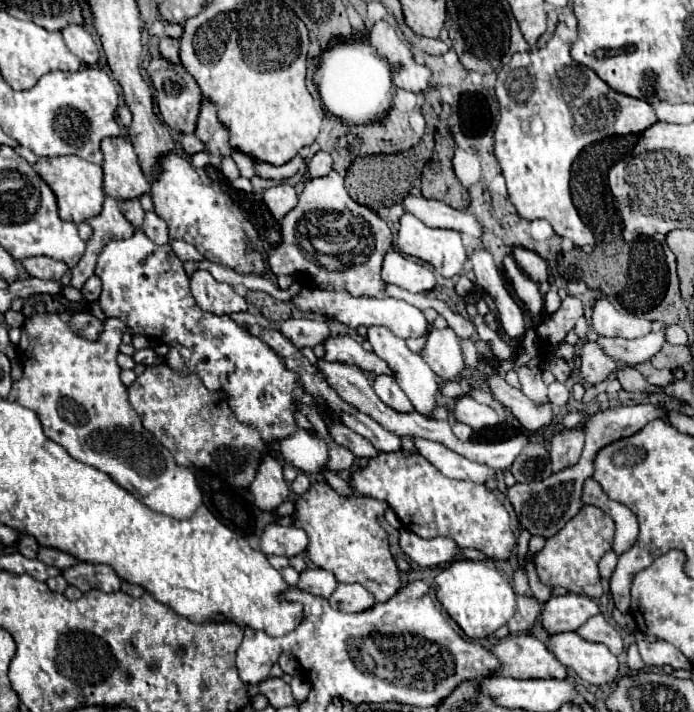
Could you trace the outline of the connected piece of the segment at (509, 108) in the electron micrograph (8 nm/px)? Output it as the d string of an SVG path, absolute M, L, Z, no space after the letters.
M559 25L553 39L547 43L545 49L515 53L507 65L497 75L495 93L501 105L501 119L495 129L495 157L501 165L503 177L507 181L509 201L515 205L517 213L523 219L545 219L551 223L557 235L571 239L577 247L593 245L593 233L583 225L569 191L571 179L571 163L579 155L579 151L603 137L611 135L629 135L629 133L643 133L651 127L657 117L651 105L643 99L635 99L623 93L615 93L605 81L597 77L595 71L571 59L569 49L575 33L569 27Z

